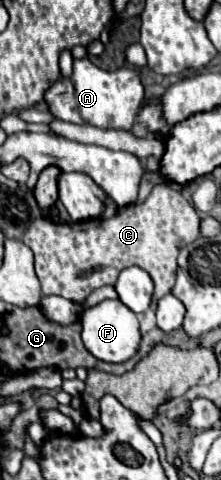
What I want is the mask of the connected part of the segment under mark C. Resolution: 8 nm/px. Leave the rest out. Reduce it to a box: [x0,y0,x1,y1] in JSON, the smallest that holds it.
[22,186,200,308]

